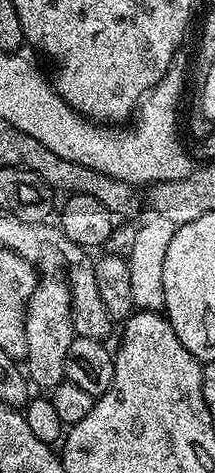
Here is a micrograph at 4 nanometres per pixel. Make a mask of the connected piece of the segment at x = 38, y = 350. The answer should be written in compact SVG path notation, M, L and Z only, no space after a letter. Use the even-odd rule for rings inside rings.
M40 277L27 305L25 316L25 373L32 383L54 388L64 381L65 352L76 337L71 319L71 288L62 277ZM27 365L27 366L26 366Z

